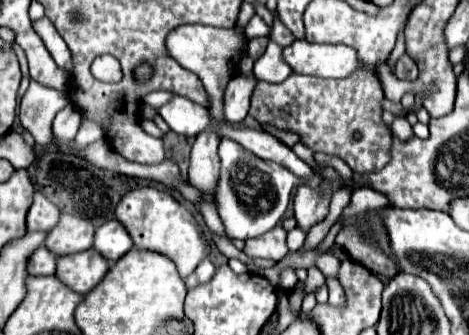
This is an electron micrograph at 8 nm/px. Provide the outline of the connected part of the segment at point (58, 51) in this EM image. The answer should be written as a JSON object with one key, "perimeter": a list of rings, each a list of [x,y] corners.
{"perimeter":[[[42,17],[40,21],[34,21],[32,23],[34,31],[40,35],[40,39],[44,41],[46,49],[50,51],[50,55],[54,57],[56,65],[60,65],[60,69],[64,71],[72,71],[72,57],[70,57],[70,51],[68,47],[64,45],[62,37],[58,35],[58,31],[54,29],[52,21],[48,21],[48,17]]]}

